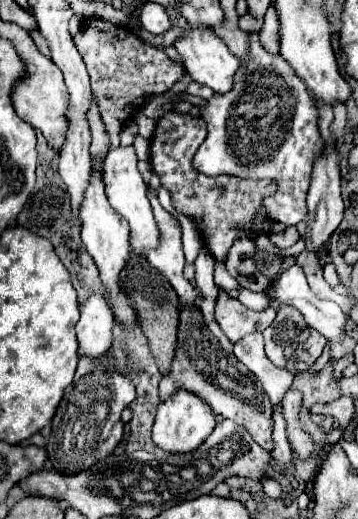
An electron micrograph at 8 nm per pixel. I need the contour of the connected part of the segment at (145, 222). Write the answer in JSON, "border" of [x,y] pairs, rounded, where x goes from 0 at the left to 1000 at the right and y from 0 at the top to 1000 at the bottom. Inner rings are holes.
{"border":[[[372,279],[360,283],[327,283],[327,287],[310,287],[299,306],[293,306],[293,372],[299,372],[299,383],[310,391],[310,399],[344,414],[366,437],[366,453],[360,453],[360,468],[366,468],[366,484],[383,491],[383,495],[399,495],[399,484],[405,480],[439,480],[444,472],[444,461],[450,461],[450,449],[439,441],[439,426],[427,418],[427,403],[416,395],[416,383],[411,383],[411,356],[383,326],[383,295],[372,287]]]}

